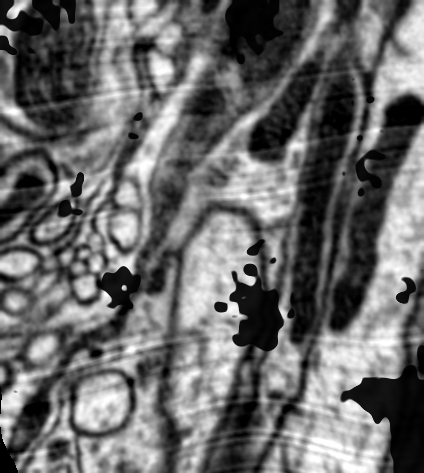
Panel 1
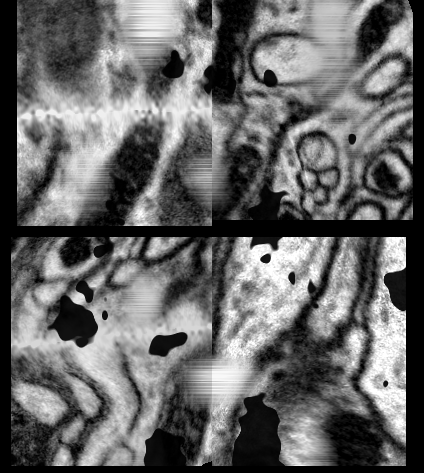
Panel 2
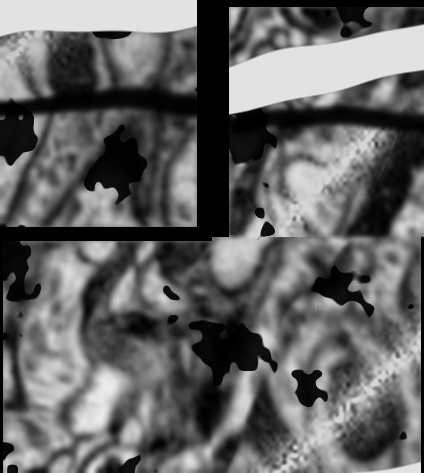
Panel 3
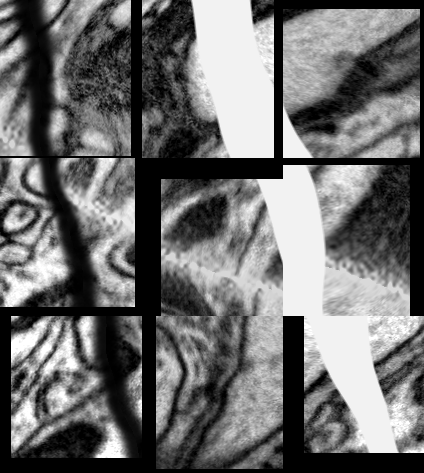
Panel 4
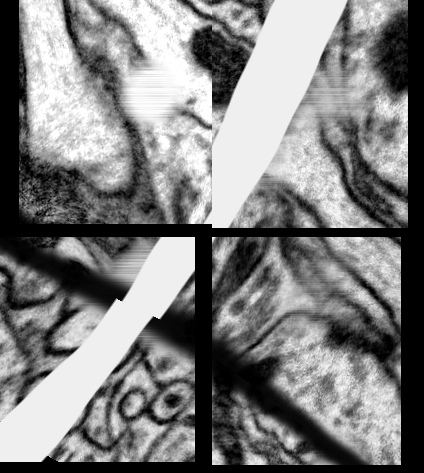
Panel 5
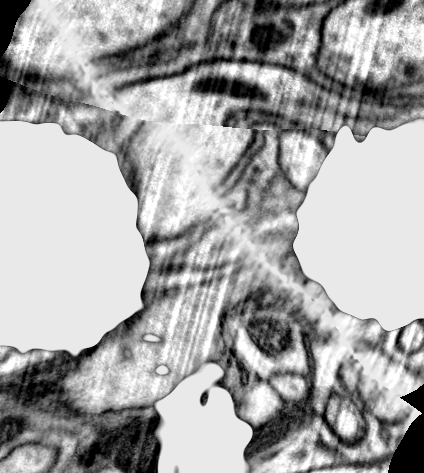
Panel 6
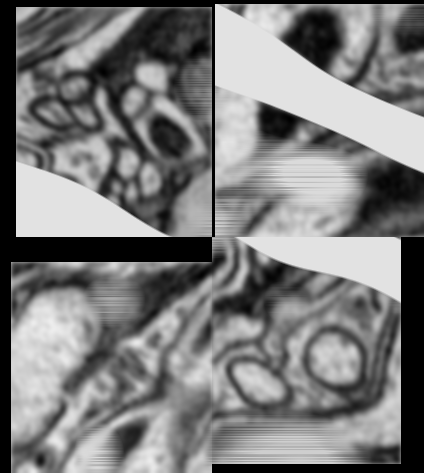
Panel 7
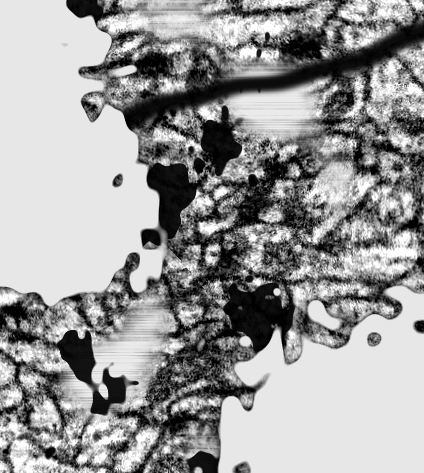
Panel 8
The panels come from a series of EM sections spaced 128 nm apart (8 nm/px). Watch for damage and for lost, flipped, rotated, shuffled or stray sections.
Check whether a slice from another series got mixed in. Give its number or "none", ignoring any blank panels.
8

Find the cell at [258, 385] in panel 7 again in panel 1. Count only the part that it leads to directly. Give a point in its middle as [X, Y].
[102, 404]

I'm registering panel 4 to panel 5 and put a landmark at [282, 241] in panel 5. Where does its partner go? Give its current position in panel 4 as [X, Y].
[220, 333]

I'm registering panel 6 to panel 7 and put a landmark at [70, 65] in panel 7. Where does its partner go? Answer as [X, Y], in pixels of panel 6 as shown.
[338, 447]

